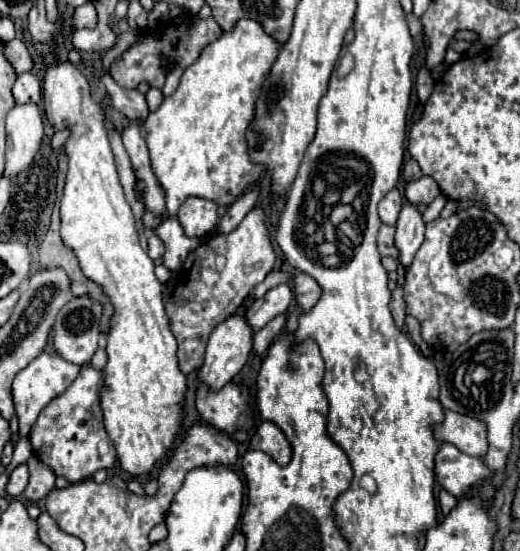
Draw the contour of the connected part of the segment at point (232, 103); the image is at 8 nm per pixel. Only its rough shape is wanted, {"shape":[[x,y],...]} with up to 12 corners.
{"shape":[[237,20],[147,116],[169,216],[259,180],[245,132],[281,44]]}

